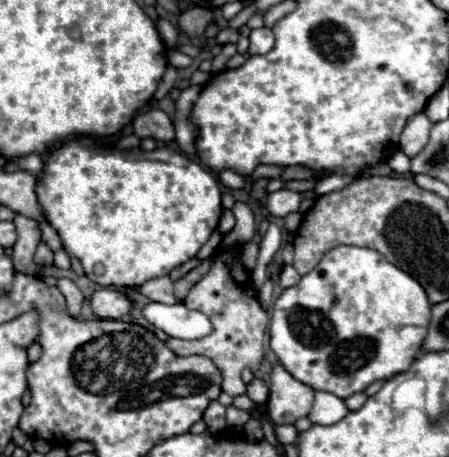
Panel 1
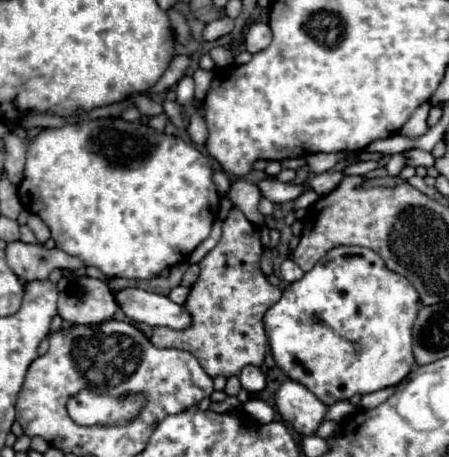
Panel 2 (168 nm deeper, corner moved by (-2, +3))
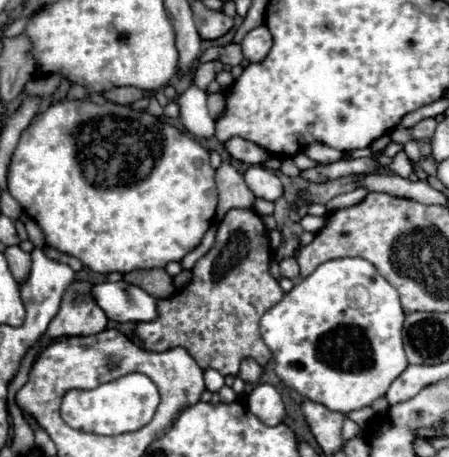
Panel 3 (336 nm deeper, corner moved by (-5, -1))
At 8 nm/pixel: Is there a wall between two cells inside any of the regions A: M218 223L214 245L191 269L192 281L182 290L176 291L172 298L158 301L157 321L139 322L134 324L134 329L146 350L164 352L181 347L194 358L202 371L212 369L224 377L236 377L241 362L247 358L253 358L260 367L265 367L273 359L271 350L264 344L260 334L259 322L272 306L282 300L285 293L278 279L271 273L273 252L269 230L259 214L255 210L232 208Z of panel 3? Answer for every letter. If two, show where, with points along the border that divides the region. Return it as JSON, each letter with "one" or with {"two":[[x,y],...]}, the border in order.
{"A":"one"}

